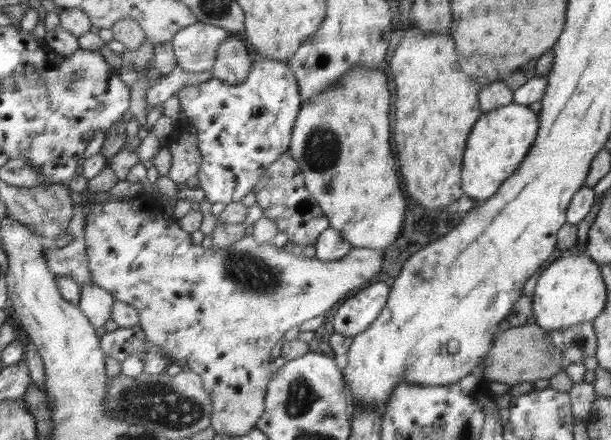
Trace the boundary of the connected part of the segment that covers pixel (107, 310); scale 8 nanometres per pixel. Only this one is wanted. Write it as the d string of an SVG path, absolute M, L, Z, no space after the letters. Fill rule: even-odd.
M92 283L83 285L82 300L78 305L85 310L95 327L102 328L106 322L113 320L113 308L117 301L112 291Z

